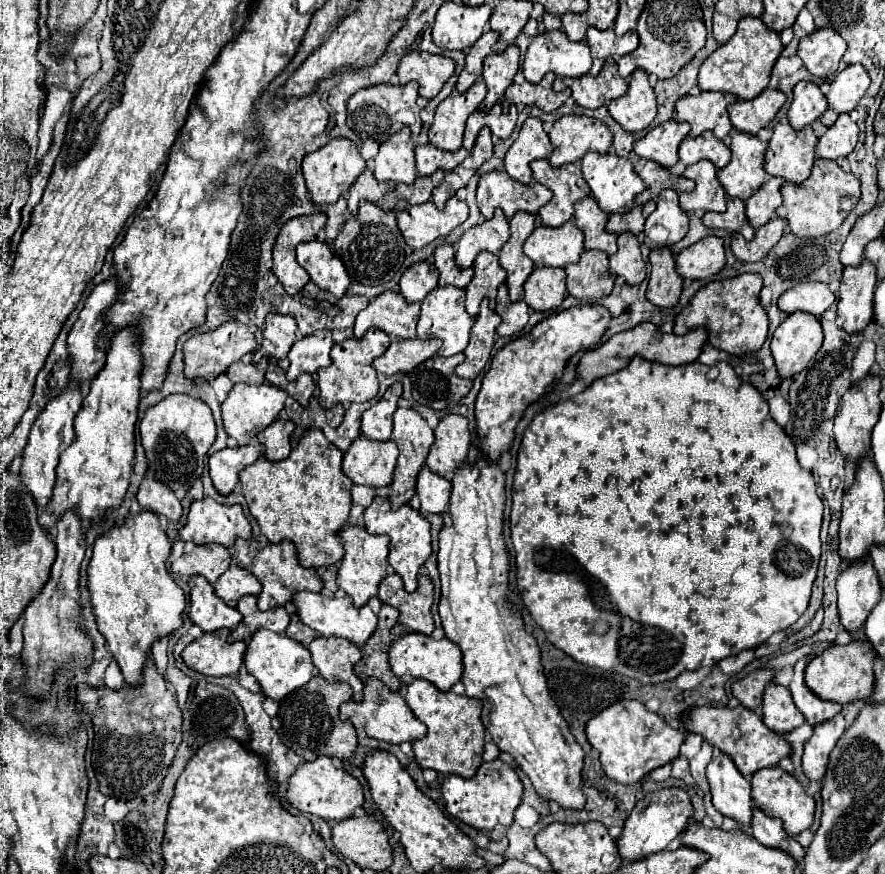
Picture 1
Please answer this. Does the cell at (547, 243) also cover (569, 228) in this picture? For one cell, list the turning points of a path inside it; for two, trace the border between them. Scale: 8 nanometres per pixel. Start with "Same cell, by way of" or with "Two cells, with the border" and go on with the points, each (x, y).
Same cell, by way of (558, 240)

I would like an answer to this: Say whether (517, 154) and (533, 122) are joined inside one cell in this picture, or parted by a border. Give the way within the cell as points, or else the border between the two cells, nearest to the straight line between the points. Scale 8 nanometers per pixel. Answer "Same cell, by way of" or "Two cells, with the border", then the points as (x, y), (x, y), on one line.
Same cell, by way of (516, 149), (534, 132)

